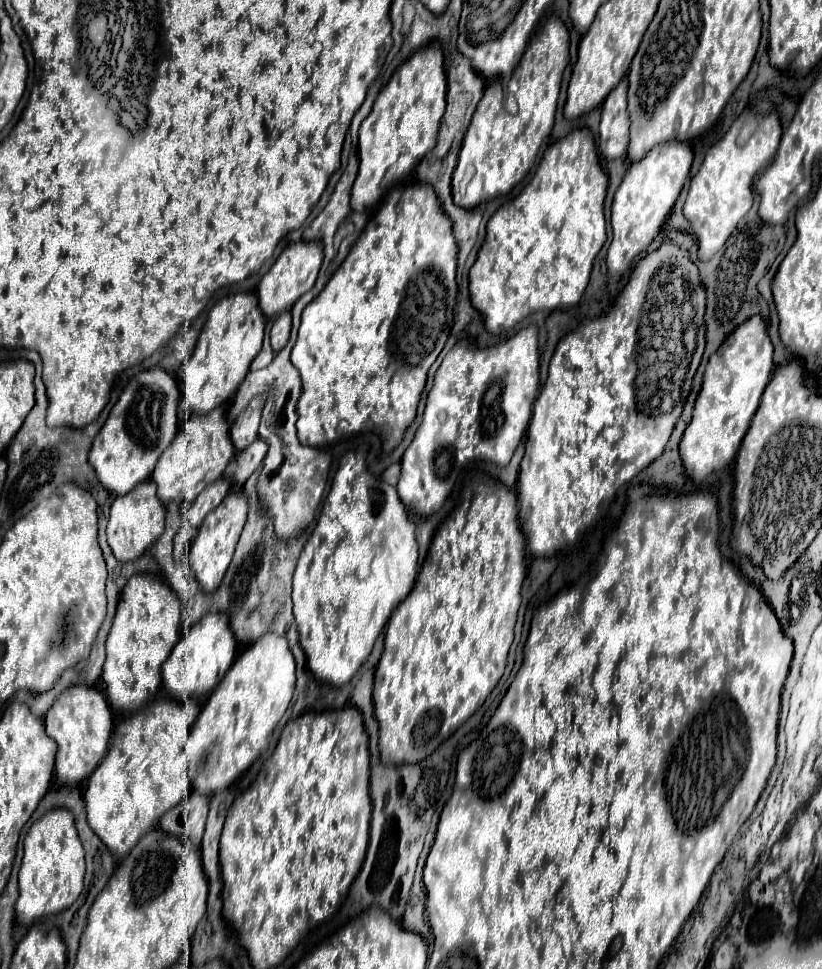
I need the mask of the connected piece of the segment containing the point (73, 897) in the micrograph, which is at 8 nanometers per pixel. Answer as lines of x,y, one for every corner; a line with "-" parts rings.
59,807
37,819
23,845
23,861
19,869
19,897
15,903
15,923
29,927
33,921
71,907
83,891
85,851
79,841
73,813

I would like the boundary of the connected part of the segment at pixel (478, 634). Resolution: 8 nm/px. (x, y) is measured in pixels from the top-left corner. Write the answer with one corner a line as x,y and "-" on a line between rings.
474,472
464,482
455,511
435,533
415,589
411,589
407,601
395,609
387,623
385,649
375,671
373,687
379,753
387,765
419,763
449,739
495,689
513,643
513,627
521,605
521,583
525,579
525,537
517,519
517,497
505,485

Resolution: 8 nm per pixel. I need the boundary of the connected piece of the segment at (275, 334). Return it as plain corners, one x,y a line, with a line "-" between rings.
287,311
287,313
281,313
277,317
277,321
275,321
273,329
271,329
271,347
273,347
275,353
281,351
287,345
289,333
291,333
291,313

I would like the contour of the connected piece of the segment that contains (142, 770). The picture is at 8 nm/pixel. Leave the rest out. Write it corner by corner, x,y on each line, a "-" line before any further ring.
159,699
115,727
109,751
89,777
83,797
89,827
117,859
123,859
145,833
155,829
167,809
173,809
187,797
187,763
179,755
199,711
201,707
195,699

